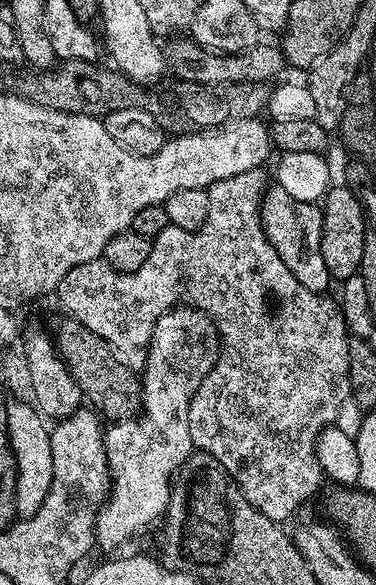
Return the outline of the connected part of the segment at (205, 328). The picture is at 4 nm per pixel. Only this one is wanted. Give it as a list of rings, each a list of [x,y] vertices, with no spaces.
[[[171,310],[159,317],[151,334],[150,346],[145,349],[146,373],[140,376],[140,392],[174,392],[193,397],[195,387],[215,371],[219,351],[220,337],[215,324],[208,325],[197,313]]]

